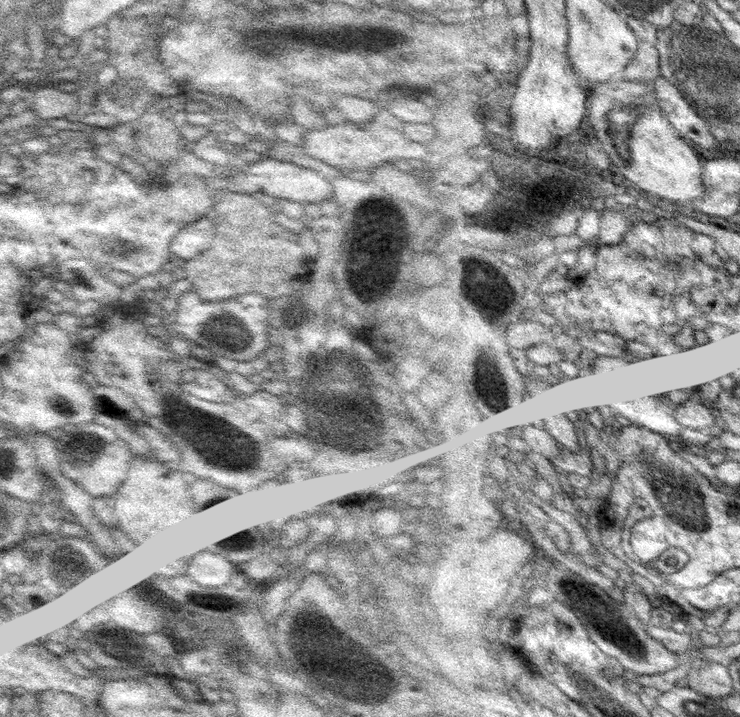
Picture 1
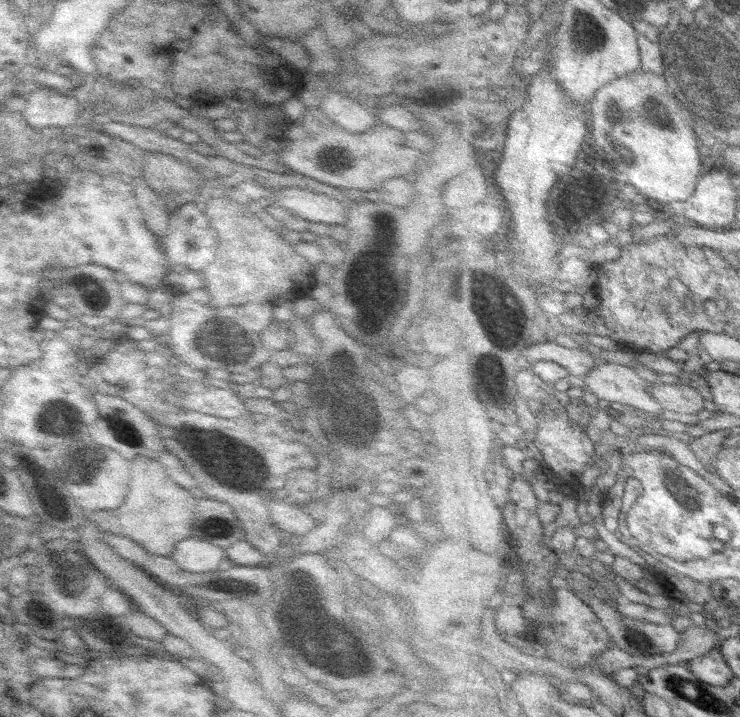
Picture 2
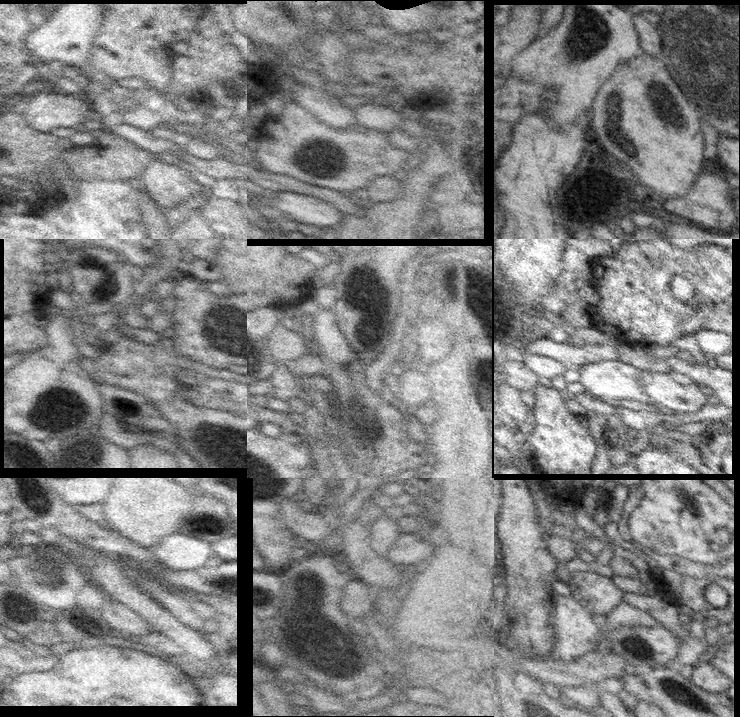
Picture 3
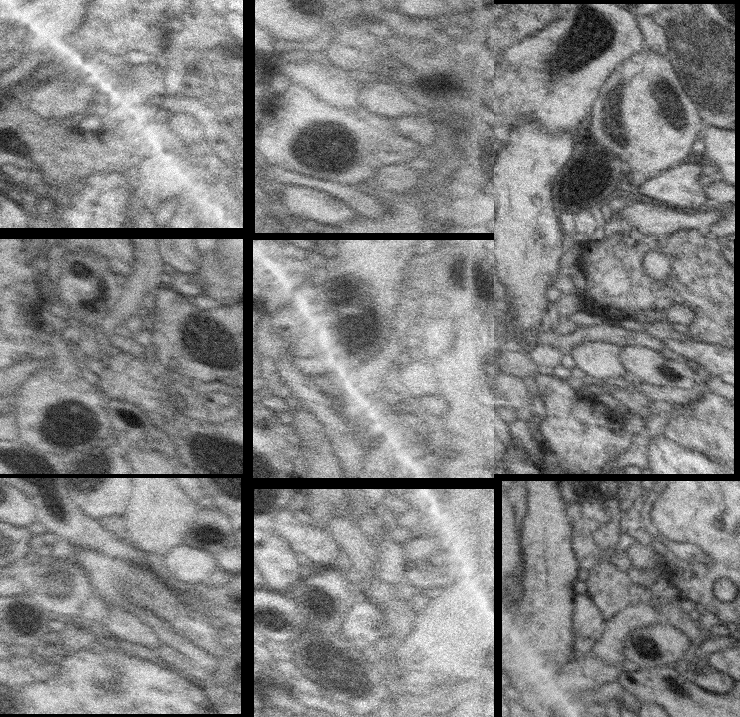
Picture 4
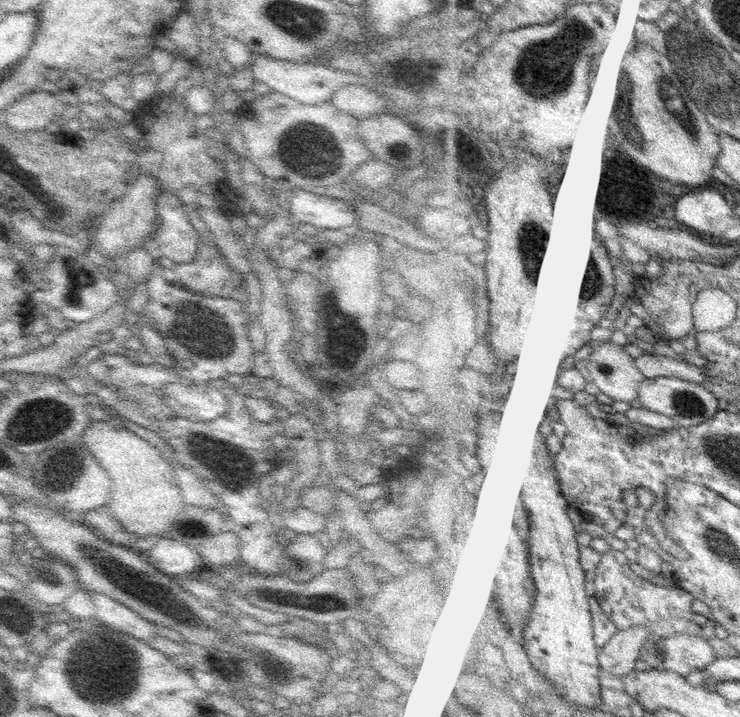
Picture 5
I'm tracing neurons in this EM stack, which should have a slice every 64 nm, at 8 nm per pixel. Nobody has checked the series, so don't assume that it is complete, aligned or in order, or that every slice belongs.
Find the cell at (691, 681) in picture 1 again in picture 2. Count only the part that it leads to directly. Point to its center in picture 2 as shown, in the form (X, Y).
(712, 668)

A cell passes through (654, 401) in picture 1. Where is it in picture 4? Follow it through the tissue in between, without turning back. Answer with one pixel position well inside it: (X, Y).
(601, 360)

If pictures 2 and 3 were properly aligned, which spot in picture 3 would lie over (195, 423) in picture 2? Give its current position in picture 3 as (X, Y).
(210, 417)

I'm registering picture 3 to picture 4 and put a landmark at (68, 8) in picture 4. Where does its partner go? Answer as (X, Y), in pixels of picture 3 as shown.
(69, 34)

